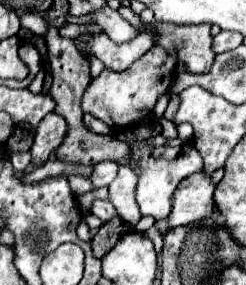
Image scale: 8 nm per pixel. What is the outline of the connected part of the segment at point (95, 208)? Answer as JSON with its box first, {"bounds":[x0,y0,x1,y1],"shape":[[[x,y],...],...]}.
{"bounds":[90,200,116,222],"shape":[[[94,200],[90,212],[92,212],[94,216],[98,216],[102,222],[108,222],[110,218],[116,216],[116,208],[114,208],[110,202],[106,202],[106,200]]]}

